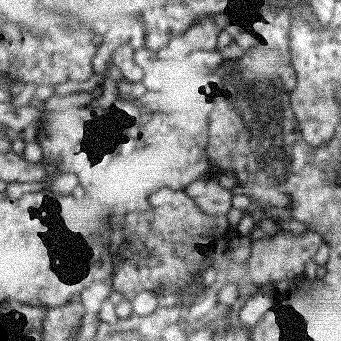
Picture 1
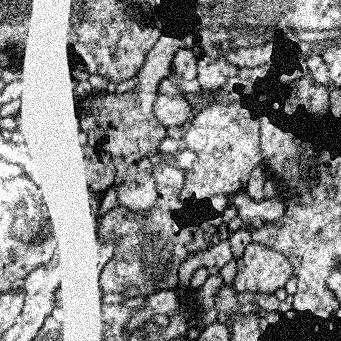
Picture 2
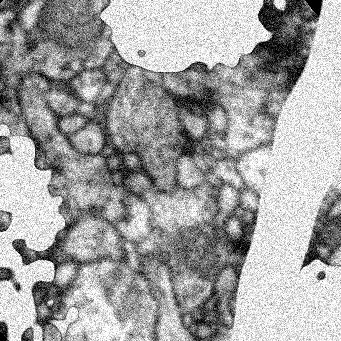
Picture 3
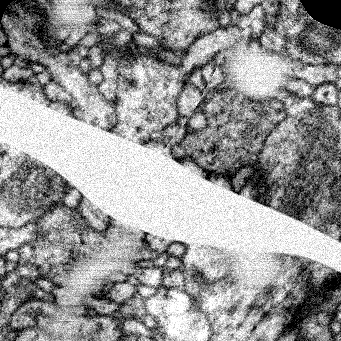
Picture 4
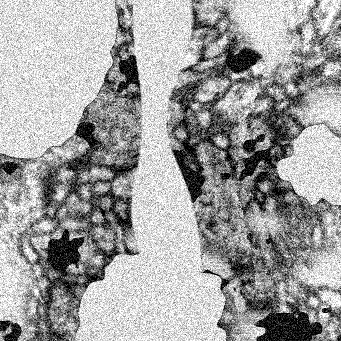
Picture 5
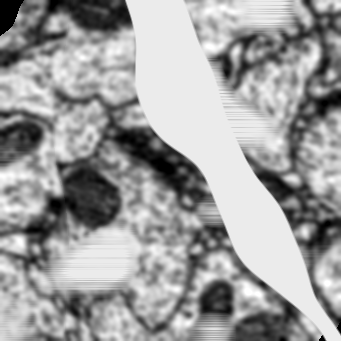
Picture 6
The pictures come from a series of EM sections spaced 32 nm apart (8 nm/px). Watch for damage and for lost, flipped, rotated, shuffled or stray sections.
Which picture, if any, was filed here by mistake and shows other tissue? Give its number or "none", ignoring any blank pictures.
6

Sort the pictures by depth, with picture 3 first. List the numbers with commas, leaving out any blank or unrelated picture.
3, 2, 4, 1, 5

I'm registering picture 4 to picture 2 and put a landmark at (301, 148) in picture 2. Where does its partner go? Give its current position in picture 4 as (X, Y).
(300, 174)

